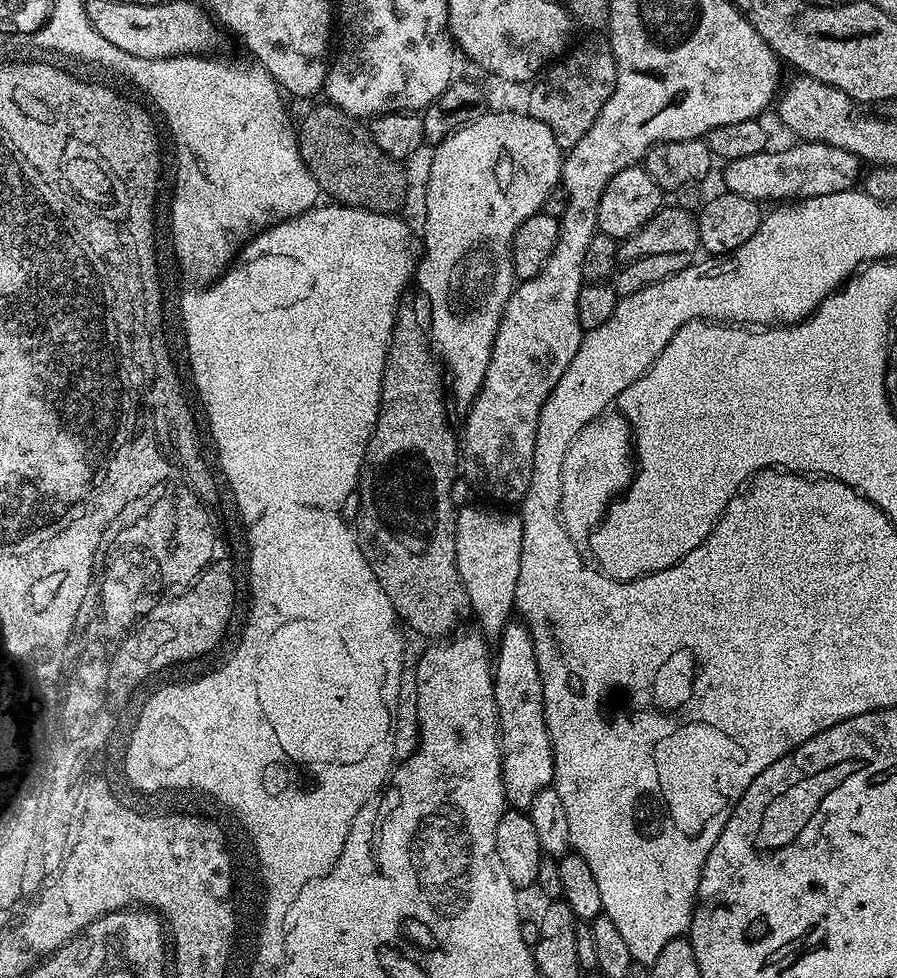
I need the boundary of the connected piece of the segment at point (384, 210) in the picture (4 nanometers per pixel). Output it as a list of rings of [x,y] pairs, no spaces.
[[[321,102],[317,108],[312,108],[304,116],[304,121],[298,127],[296,144],[300,148],[300,157],[310,170],[314,182],[318,182],[321,193],[337,204],[343,204],[350,208],[365,208],[378,214],[396,214],[401,210],[404,199],[408,196],[408,180],[404,177],[405,165],[401,161],[390,158],[386,150],[378,146],[372,137],[372,129],[367,123],[361,122],[357,117],[347,116],[334,104]]]

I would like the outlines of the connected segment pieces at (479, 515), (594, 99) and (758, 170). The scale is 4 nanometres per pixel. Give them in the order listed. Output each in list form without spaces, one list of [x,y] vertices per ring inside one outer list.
[[[476,506],[459,507],[455,522],[456,565],[466,594],[469,611],[477,620],[479,631],[488,638],[499,637],[515,609],[518,572],[521,570],[522,522],[518,514],[500,514]]]
[[[607,47],[574,48],[549,64],[527,89],[527,115],[550,126],[552,139],[562,150],[573,148],[582,134],[594,126],[594,118],[598,118],[602,106],[606,106],[606,98],[610,98],[616,81],[616,63]]]
[[[792,142],[789,148],[770,150],[768,162],[754,162],[752,178],[738,178],[738,194],[757,202],[795,202],[822,194],[851,192],[861,183],[862,161],[850,150],[815,142]]]

